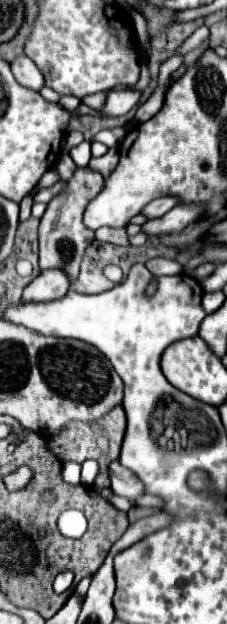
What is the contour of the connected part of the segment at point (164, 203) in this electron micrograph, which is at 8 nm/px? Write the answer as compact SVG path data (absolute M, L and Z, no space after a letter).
M164 196L164 198L158 198L158 200L150 202L150 204L142 210L142 214L148 216L148 218L160 218L160 216L164 216L166 212L170 212L174 206L178 206L180 202L182 202L182 200L176 198L176 196Z

